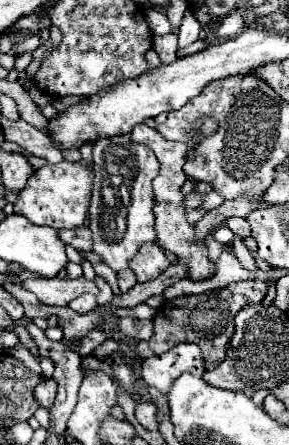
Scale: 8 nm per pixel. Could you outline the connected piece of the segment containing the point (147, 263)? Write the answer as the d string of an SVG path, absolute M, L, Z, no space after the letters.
M143 244L133 260L129 260L129 268L135 272L139 282L147 282L157 278L169 266L167 256L159 248L159 244Z

